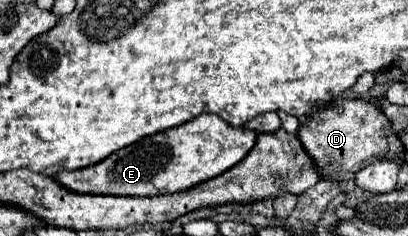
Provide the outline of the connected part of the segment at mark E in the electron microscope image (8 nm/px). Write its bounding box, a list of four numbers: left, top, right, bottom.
[57,113,257,197]

